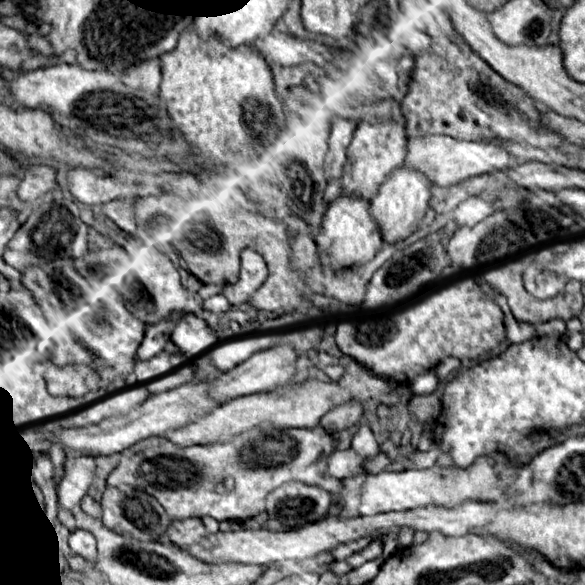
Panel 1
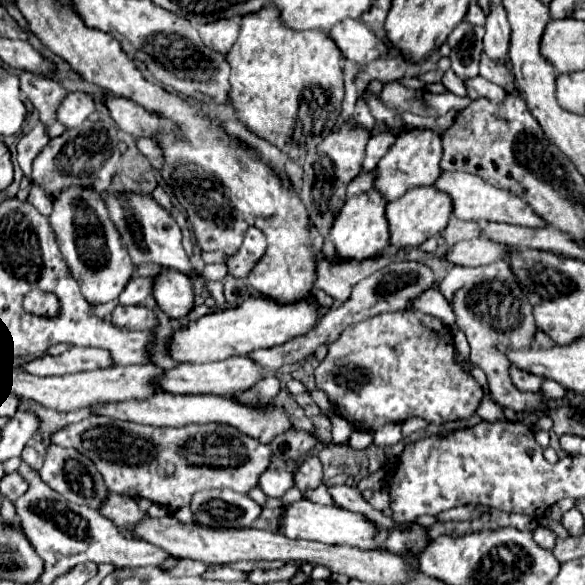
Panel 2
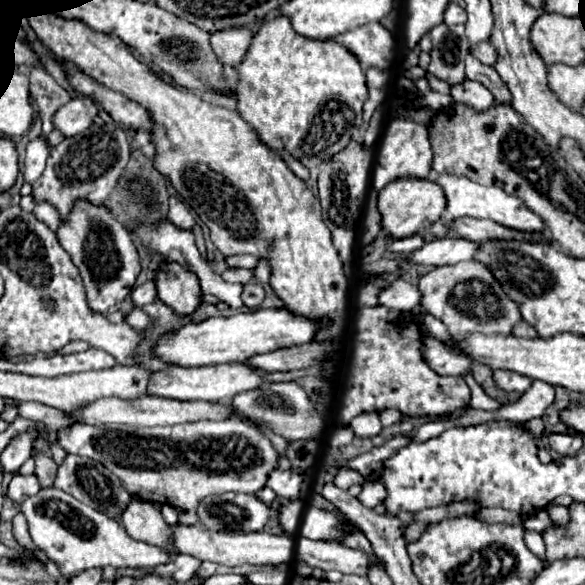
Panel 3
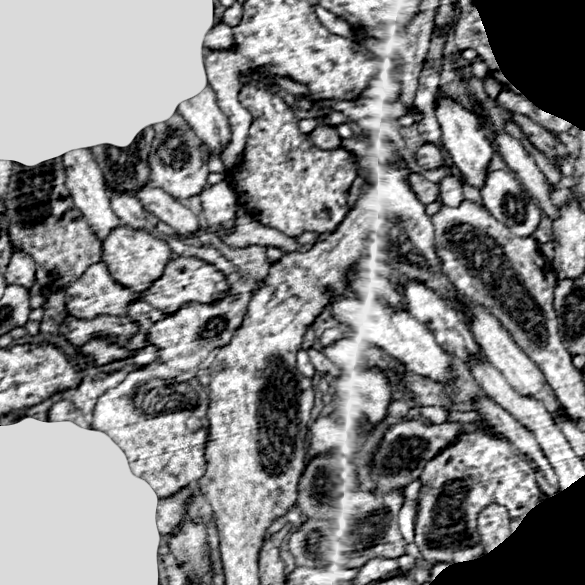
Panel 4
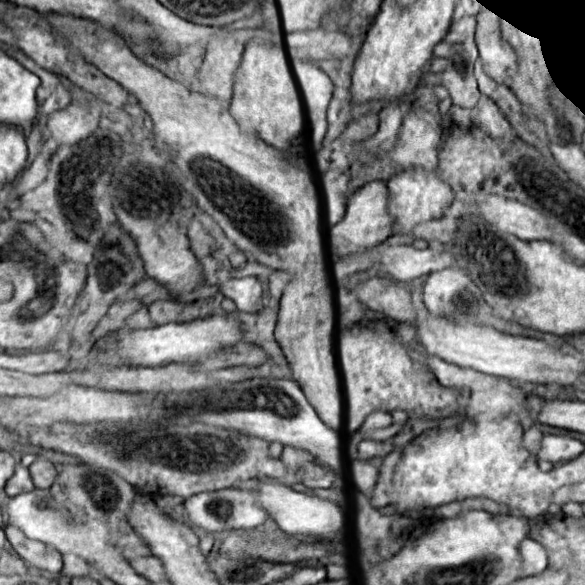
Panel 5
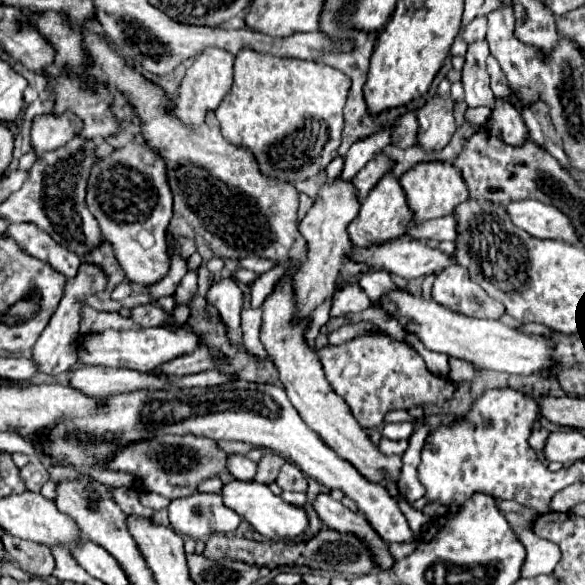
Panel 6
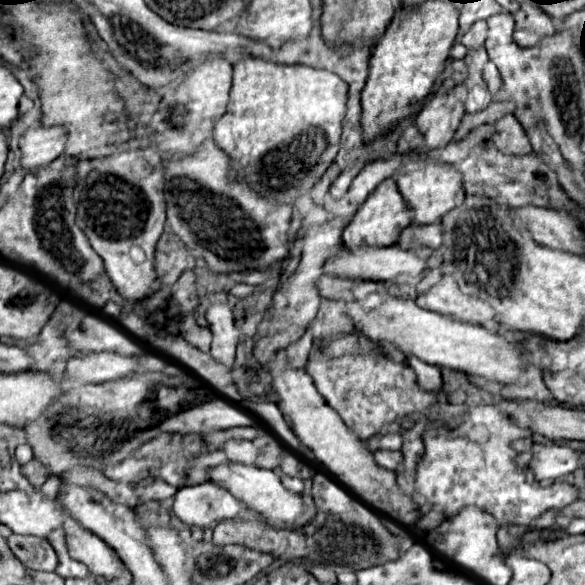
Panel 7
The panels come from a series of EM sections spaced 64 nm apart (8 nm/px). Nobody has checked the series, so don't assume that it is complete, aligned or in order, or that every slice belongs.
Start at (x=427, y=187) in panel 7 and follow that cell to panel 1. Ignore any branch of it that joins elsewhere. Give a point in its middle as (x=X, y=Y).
(x=401, y=208)

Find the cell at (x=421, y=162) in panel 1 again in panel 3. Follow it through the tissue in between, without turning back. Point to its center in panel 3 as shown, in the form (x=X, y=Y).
(x=466, y=199)

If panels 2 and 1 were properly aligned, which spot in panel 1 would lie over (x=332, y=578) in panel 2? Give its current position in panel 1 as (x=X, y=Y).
(x=416, y=542)

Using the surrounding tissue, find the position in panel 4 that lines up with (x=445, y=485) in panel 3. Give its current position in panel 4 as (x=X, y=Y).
(x=330, y=46)

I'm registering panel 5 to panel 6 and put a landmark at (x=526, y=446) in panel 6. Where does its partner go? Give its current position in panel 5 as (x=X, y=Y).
(x=514, y=448)

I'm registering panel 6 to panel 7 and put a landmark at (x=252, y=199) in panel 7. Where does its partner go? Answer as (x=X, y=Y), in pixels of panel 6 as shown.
(x=258, y=188)

